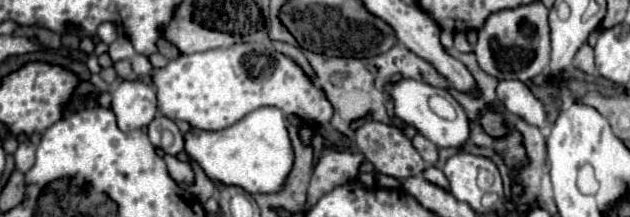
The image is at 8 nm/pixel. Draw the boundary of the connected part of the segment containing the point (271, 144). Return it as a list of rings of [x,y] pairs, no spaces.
[[[259,107],[221,131],[191,129],[185,135],[185,151],[203,167],[213,183],[237,185],[251,195],[277,193],[287,181],[295,161],[287,117],[277,107]]]

